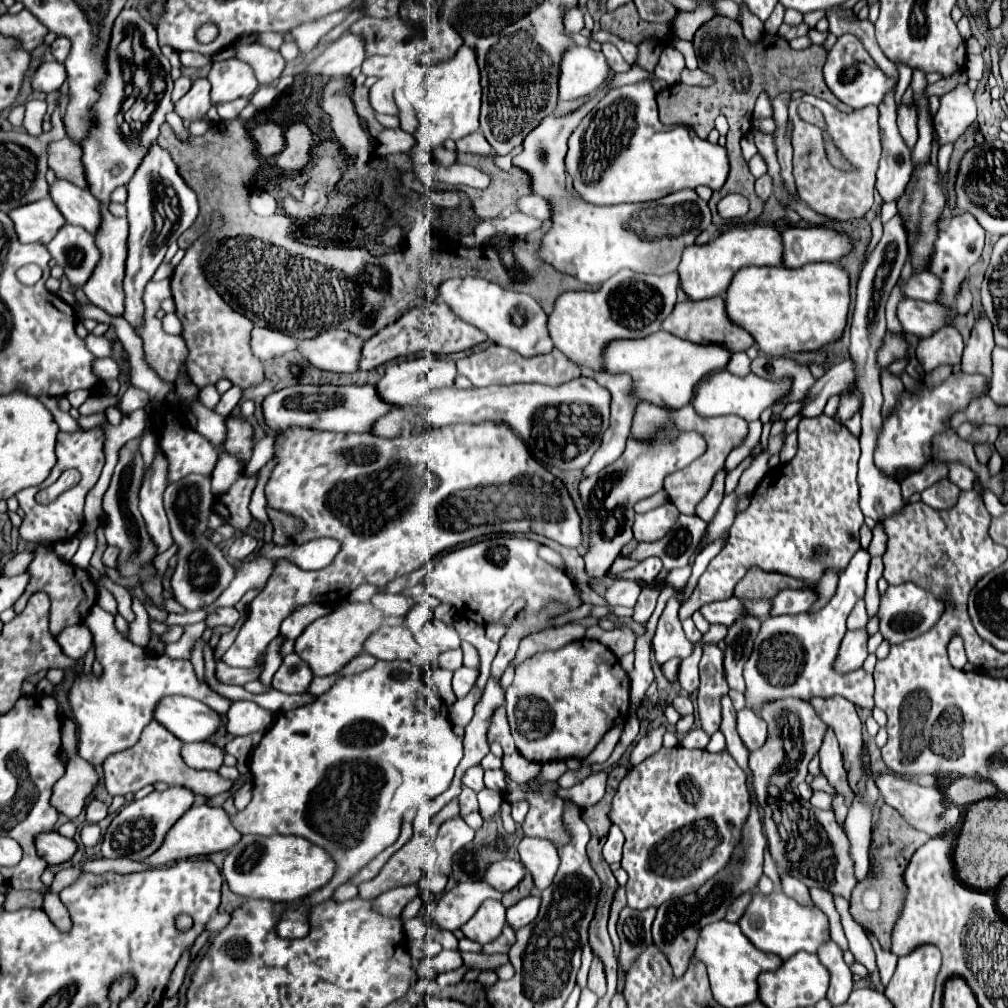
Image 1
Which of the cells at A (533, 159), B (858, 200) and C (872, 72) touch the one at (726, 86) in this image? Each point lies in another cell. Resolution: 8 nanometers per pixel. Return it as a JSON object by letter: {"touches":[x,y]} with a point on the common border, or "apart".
{"A":{"touches":[711,212]},"B":{"touches":[825,100]},"C":{"touches":[827,85]}}

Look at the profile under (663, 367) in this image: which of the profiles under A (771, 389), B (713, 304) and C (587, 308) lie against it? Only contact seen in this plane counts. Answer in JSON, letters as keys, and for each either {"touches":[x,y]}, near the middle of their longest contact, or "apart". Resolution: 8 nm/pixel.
{"A":{"touches":[701,379]},"B":{"touches":[696,342]},"C":{"touches":[623,338]}}

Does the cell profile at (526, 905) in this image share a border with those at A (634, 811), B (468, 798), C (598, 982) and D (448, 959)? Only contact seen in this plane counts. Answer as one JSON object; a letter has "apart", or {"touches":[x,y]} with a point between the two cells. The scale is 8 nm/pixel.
{"A":"apart","B":"apart","C":"apart","D":"apart"}

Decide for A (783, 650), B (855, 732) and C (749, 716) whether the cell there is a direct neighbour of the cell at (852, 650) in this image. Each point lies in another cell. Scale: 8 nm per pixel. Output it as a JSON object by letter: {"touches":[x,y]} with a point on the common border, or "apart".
{"A":{"touches":[837,655]},"B":"apart","C":"apart"}

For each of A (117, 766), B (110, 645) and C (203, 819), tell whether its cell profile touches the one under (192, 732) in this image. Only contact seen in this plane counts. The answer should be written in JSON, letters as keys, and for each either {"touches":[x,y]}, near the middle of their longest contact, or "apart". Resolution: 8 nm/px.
{"A":{"touches":[168,730]},"B":{"touches":[186,697]},"C":"apart"}

